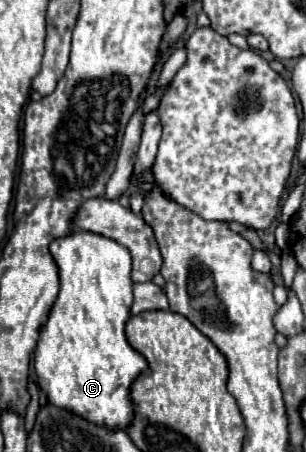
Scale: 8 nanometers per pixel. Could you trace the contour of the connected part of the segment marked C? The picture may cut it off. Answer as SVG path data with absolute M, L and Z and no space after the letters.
M76 231L50 243L58 265L60 293L40 331L34 371L48 403L72 411L108 431L128 429L134 419L130 387L148 361L130 347L124 325L132 307L130 251L102 235Z

